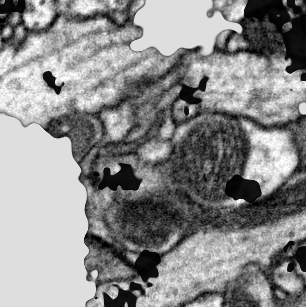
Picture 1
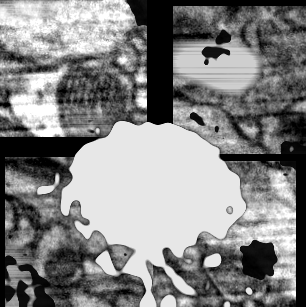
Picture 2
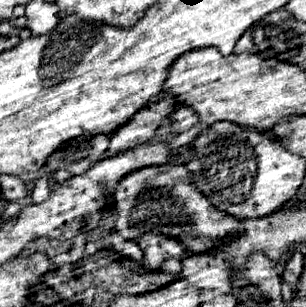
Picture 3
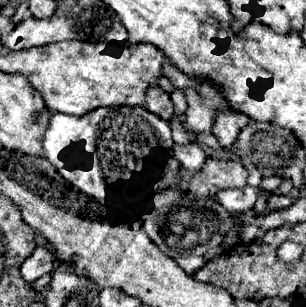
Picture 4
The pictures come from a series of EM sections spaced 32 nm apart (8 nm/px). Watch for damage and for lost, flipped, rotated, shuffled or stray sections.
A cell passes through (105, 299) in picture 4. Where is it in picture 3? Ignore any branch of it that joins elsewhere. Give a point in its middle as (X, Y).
(214, 303)

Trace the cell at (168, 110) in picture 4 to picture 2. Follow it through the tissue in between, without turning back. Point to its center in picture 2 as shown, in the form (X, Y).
(126, 58)

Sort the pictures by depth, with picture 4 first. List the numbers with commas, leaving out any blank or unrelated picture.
4, 1, 2, 3

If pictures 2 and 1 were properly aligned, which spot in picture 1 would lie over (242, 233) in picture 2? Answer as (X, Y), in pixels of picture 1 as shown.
(65, 98)

